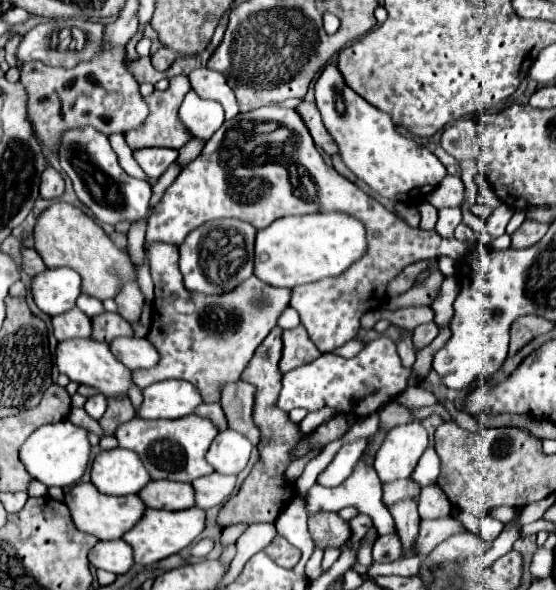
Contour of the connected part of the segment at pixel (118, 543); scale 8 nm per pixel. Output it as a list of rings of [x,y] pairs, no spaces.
[[[116,539],[116,541],[98,541],[90,551],[88,551],[88,561],[96,569],[104,569],[110,573],[126,573],[134,561],[132,561],[132,549],[126,541]]]

